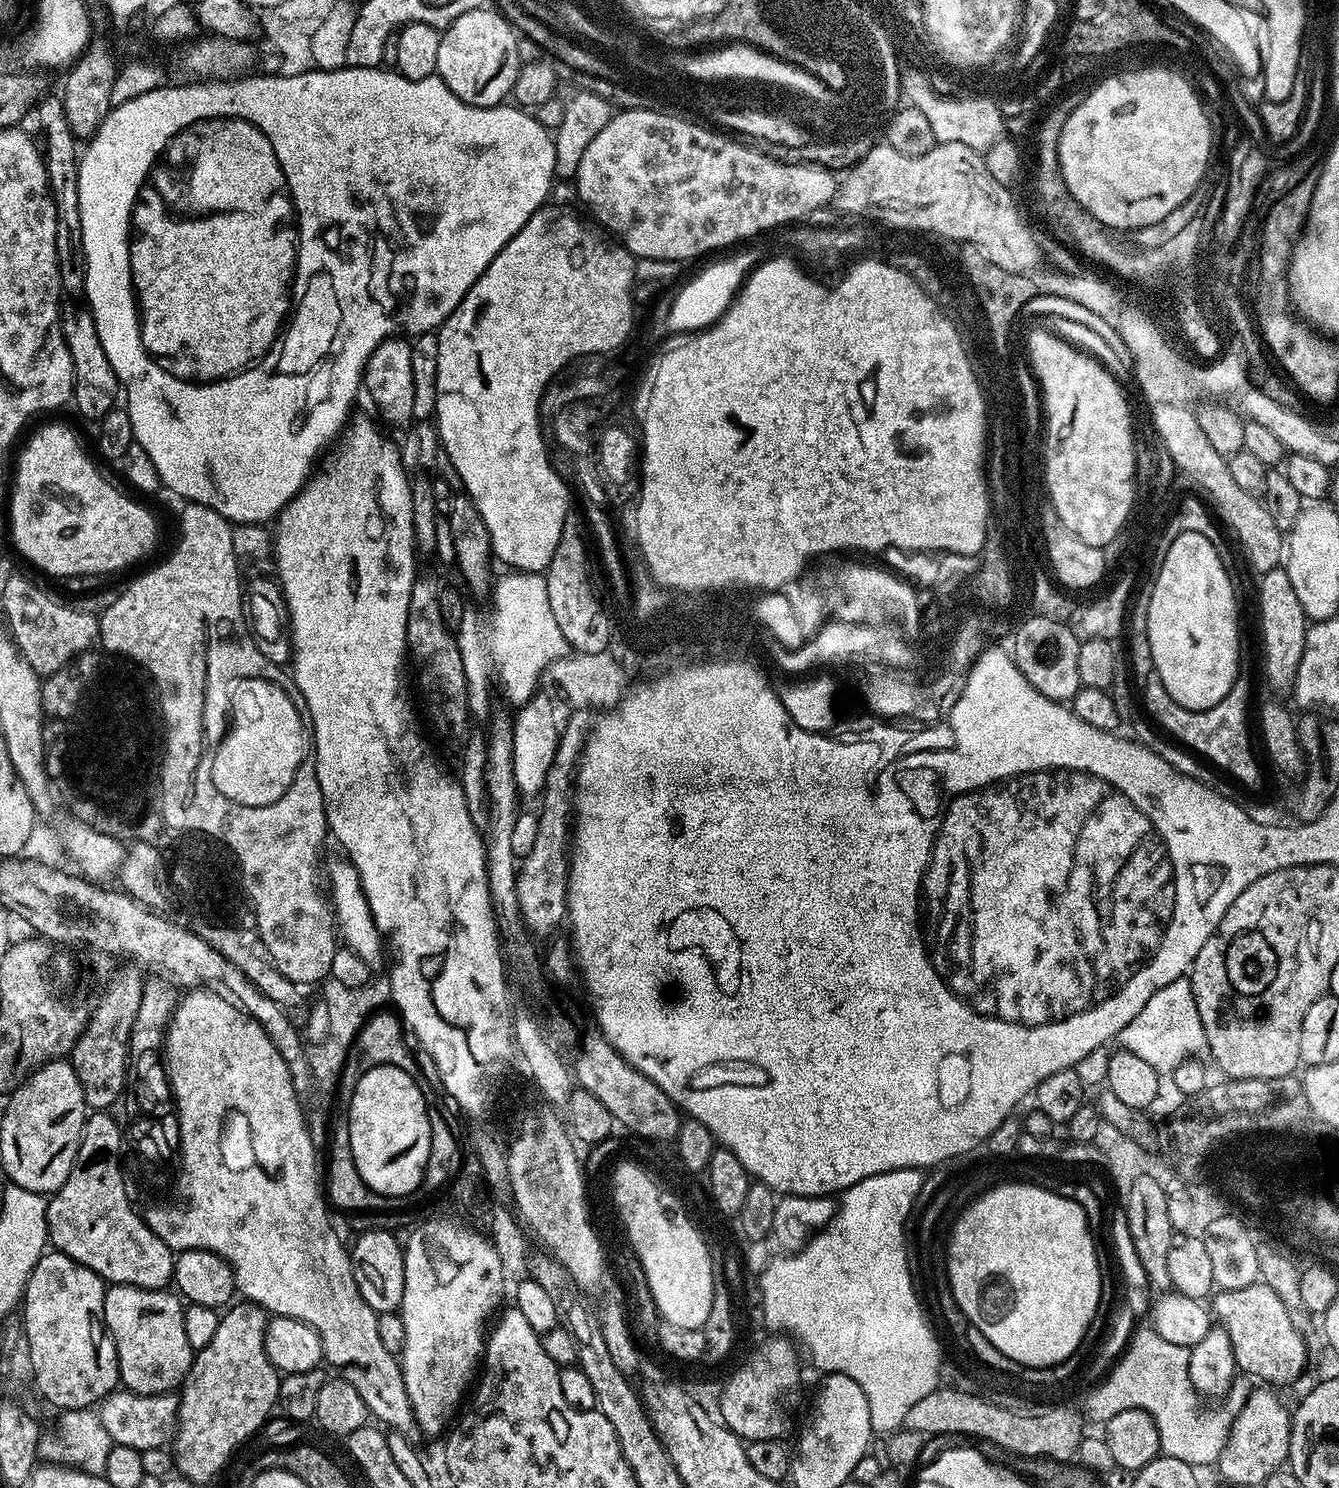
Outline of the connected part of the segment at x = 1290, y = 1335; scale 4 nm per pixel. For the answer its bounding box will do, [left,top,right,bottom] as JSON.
[1210,1282,1308,1386]

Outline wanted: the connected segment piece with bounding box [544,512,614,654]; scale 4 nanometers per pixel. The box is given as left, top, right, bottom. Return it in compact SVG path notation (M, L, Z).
M569 512L566 516L566 522L563 523L562 537L559 538L558 546L555 547L554 555L544 571L544 577L547 584L548 598L550 607L560 627L564 638L566 638L569 647L580 654L603 654L612 642L614 632L613 623L608 619L602 619L602 612L596 608L595 598L590 594L588 585L593 582L592 579L584 576L584 558L590 554L589 550L582 549L585 542L580 542L580 528L585 521L582 516L576 515L576 512Z

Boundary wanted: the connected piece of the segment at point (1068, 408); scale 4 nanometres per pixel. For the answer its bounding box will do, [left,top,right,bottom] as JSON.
[1026,330,1134,549]

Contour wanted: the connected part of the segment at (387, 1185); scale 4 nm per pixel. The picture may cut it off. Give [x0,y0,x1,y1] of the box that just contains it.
[348,1065,431,1196]

